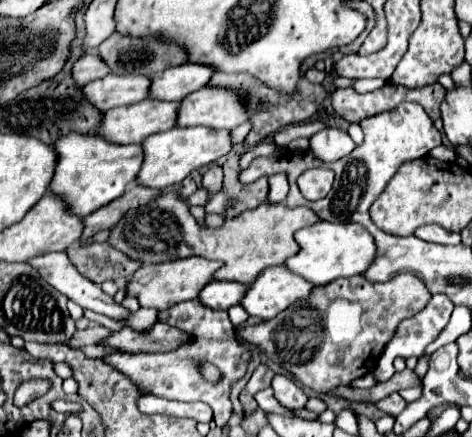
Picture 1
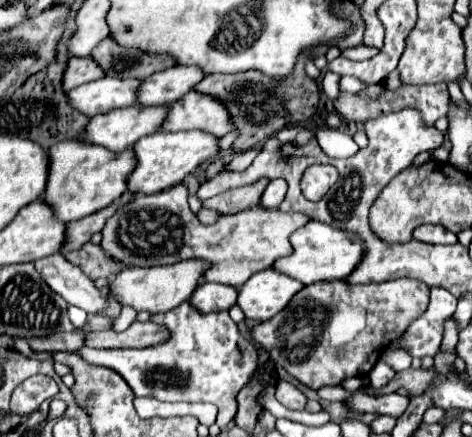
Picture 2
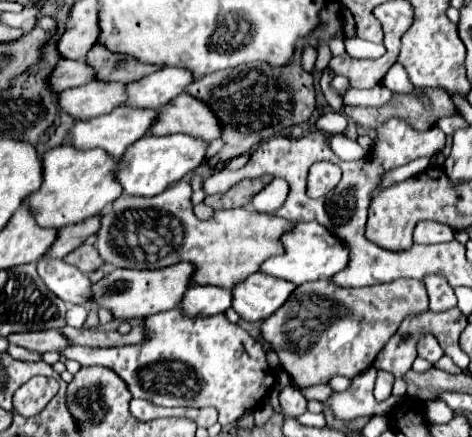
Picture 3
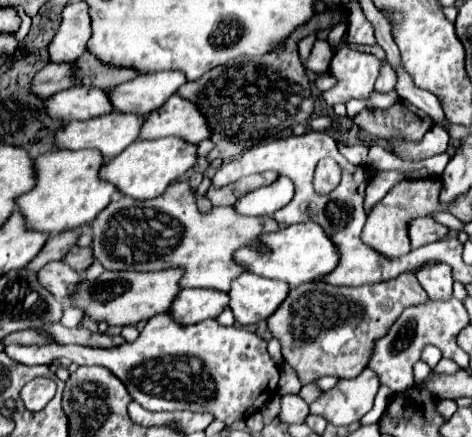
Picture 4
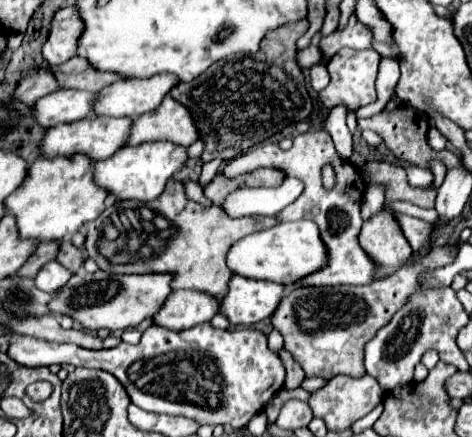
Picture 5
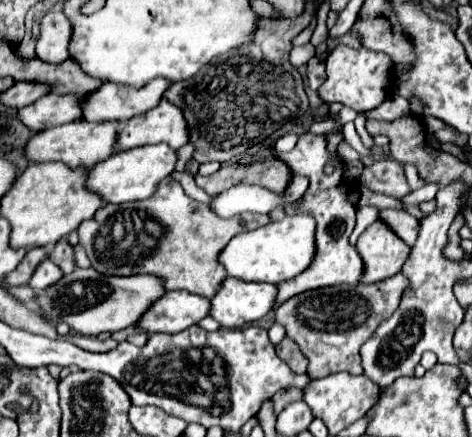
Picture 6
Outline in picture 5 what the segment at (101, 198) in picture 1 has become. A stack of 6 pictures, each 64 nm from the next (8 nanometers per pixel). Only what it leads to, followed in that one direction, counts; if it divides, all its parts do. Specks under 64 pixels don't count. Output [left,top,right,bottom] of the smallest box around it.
[4,156,108,242]

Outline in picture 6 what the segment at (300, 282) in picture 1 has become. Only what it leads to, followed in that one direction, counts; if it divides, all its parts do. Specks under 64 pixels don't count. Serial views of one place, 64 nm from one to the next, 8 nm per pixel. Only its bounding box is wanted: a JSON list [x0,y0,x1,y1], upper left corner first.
[210,278,276,328]

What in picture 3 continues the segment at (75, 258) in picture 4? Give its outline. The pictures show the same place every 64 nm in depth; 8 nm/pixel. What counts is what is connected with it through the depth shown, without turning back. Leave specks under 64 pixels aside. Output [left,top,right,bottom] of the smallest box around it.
[64,244,104,274]

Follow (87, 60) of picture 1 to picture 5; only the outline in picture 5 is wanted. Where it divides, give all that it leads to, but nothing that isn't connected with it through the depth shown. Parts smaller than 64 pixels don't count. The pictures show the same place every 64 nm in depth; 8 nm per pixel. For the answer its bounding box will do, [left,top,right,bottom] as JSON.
[14,70,58,104]

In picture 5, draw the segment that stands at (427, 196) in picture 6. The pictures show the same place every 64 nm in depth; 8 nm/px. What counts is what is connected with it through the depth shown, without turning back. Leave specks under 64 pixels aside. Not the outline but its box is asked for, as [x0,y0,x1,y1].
[429,160,446,190]

